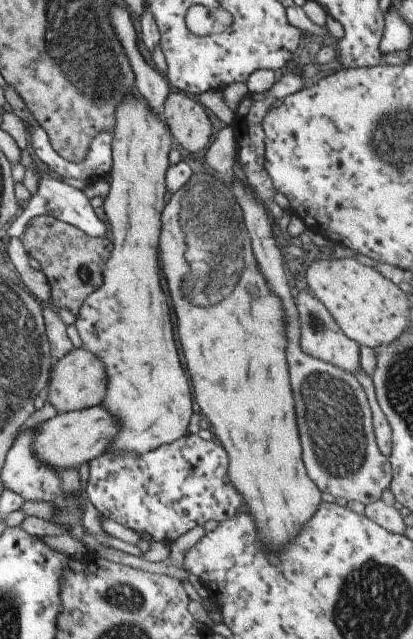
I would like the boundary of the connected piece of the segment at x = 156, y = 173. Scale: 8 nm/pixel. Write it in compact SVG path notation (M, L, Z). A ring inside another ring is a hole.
M137 93L122 97L122 103L116 107L116 125L112 134L113 164L108 174L110 193L104 199L102 207L112 230L112 253L102 273L102 285L84 299L75 326L82 339L81 348L96 355L106 369L108 387L106 397L100 405L120 425L120 431L106 447L106 453L144 455L187 435L190 418L194 414L190 381L178 357L170 307L160 283L162 270L158 265L158 243L166 197L164 193L167 191L165 174L169 167L169 153L176 146L176 141L166 122L158 117Z

